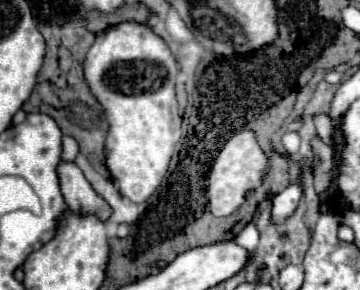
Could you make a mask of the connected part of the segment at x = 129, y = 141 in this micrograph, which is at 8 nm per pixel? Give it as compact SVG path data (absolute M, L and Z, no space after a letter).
M120 22L116 26L106 28L96 36L96 42L88 50L84 60L84 78L98 98L102 108L106 110L106 118L110 124L110 132L106 136L106 166L112 174L112 182L132 202L146 202L154 190L160 186L168 162L172 158L174 146L180 140L182 116L174 92L174 80L178 74L178 62L172 56L166 42L156 36L146 24L138 22Z

